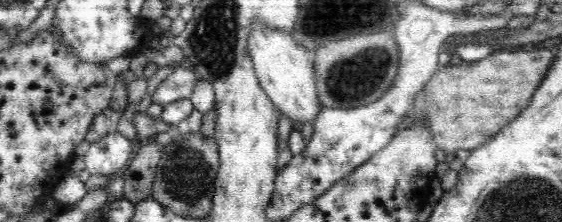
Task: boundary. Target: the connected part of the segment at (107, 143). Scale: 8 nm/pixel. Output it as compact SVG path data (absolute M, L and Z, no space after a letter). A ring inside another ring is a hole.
M109 131L99 142L93 142L83 157L87 172L91 175L119 175L128 167L136 147L125 136Z

